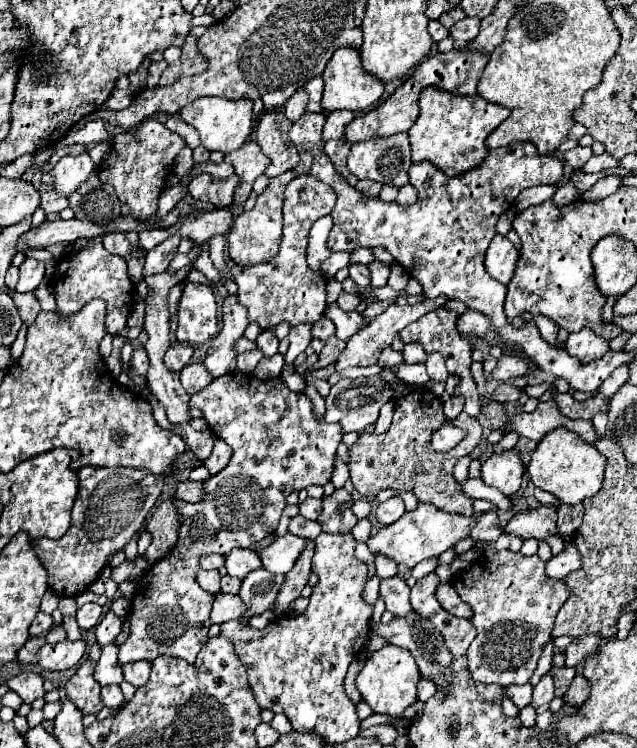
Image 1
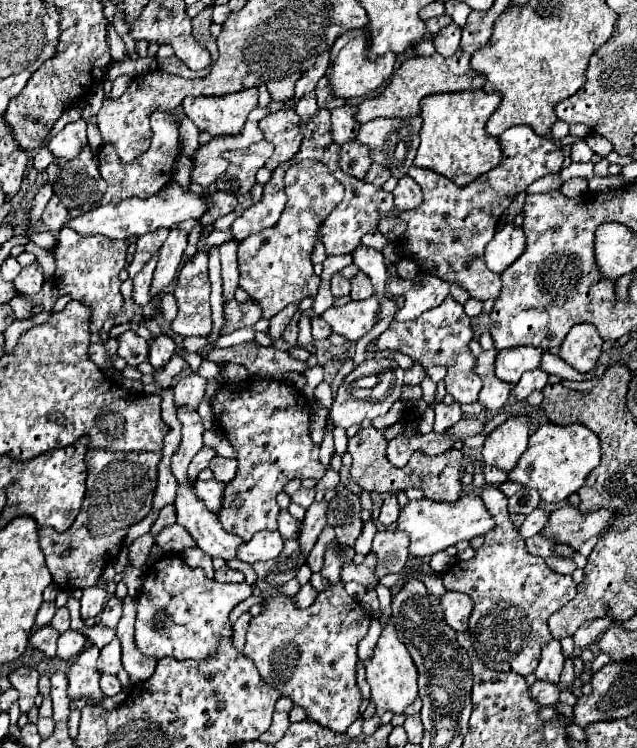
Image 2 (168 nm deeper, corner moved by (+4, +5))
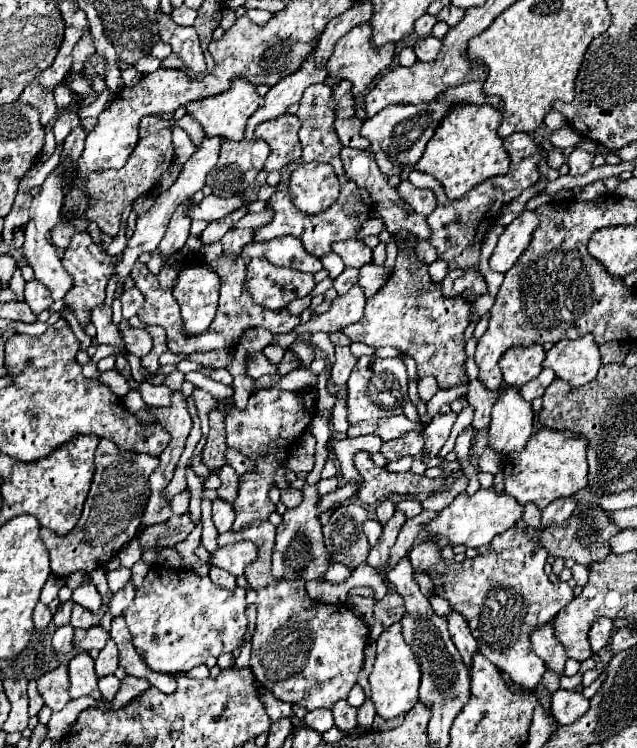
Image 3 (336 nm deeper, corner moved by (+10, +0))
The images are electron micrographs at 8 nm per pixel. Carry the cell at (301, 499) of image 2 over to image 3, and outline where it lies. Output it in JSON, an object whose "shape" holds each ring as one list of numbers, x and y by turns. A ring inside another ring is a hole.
{"shape":[[296,488,284,490,282,498,280,498,280,502,286,504,286,508,294,508,296,504,300,504,300,500,302,500,302,490,296,490]]}

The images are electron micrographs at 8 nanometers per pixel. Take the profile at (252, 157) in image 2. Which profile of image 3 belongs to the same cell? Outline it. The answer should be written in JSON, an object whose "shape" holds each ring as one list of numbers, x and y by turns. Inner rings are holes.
{"shape":[[224,140,218,164,208,174,206,184,212,188,212,194,220,198,240,196,248,186,254,184,268,154,270,148,264,140,254,142]]}

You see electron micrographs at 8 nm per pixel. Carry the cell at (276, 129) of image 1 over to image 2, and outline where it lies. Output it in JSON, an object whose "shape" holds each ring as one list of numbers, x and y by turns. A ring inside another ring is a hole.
{"shape":[[282,109,282,111,270,113,260,121,260,129,264,133,264,139,272,141,276,147,274,155,266,163,270,171,274,171,280,163,290,161,300,149,300,143,302,143,300,117,296,115,294,109]]}

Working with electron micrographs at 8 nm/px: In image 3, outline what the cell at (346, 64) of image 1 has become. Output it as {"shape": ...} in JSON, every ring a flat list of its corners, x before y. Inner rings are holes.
{"shape":[[368,22,354,26,350,32,344,34,344,38,338,40,338,44,336,44,336,48,334,48,334,52,332,52,332,56,330,56,328,64,326,64,328,78,350,80,352,82,352,94,354,96,360,94,360,92,364,92,370,86,370,82,384,68,388,68,392,64,392,60,394,60,394,44,384,44,384,46,380,46,376,50,370,38,372,38,372,28,370,28]]}

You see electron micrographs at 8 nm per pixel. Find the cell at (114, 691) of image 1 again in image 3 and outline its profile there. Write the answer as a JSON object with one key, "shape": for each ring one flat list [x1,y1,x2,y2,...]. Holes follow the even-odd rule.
{"shape":[[104,676,104,678,100,678,98,680,98,688,102,692,102,700,108,700,110,702,114,698,118,686,120,686,120,680,116,676]]}

